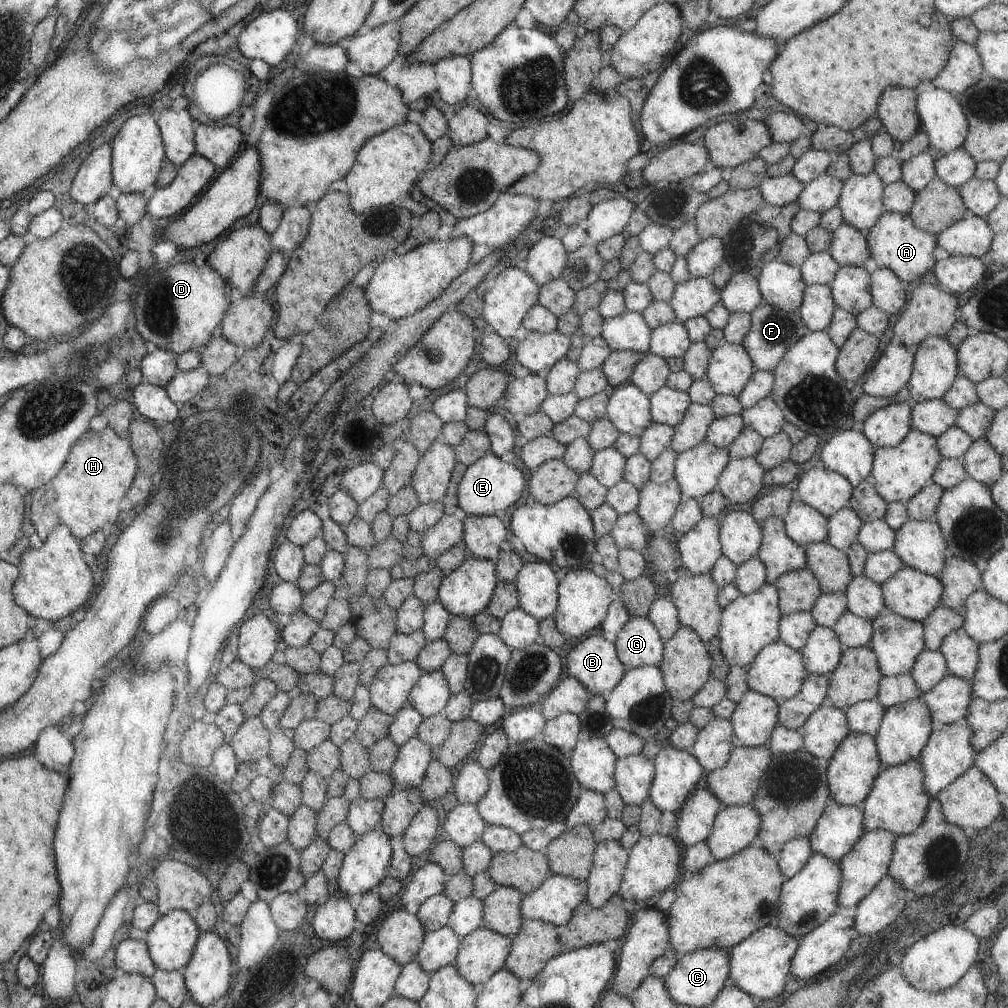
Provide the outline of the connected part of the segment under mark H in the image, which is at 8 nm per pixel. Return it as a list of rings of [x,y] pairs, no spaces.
[[[109,427],[94,431],[87,429],[69,448],[69,452],[57,470],[57,474],[31,491],[29,502],[29,519],[40,540],[45,540],[56,526],[69,528],[71,536],[83,540],[85,536],[99,530],[103,524],[114,524],[119,516],[118,504],[125,496],[137,474],[137,464],[128,439],[118,437]]]

